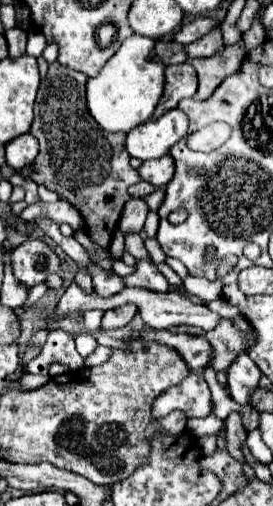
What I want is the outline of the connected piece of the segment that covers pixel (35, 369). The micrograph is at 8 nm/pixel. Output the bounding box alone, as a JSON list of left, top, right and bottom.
[26,328,84,374]

